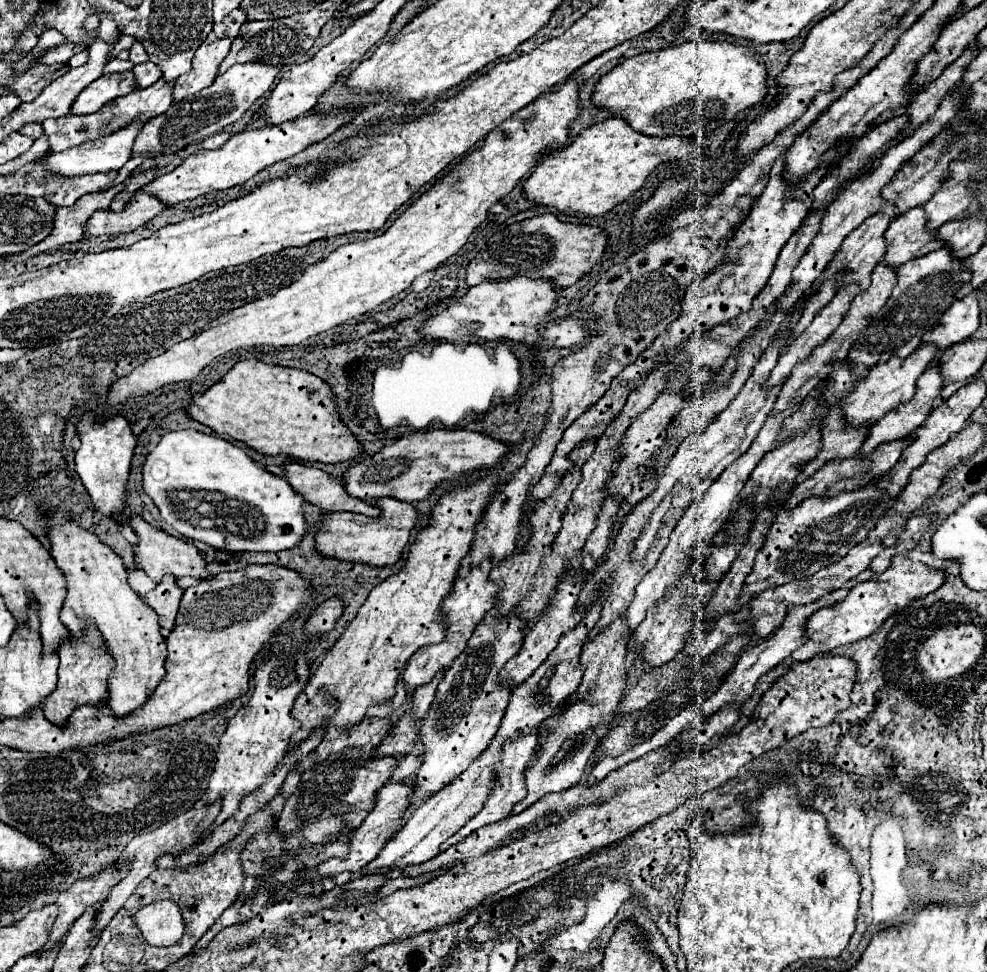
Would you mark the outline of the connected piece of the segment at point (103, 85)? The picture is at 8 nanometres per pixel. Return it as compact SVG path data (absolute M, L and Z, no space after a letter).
M119 72L119 74L105 74L99 80L91 82L73 102L71 112L73 114L93 114L97 112L103 104L127 96L129 92L137 90L135 88L135 76L133 72Z

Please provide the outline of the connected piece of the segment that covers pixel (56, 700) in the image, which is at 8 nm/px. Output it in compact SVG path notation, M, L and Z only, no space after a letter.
M87 628L87 632L81 638L71 636L69 640L61 642L57 650L61 664L59 664L59 682L55 692L43 700L41 708L53 724L65 724L71 716L71 712L83 704L99 704L107 696L107 678L111 674L111 668L115 666L115 660L107 652L107 644L103 644L103 636L95 632L95 628Z

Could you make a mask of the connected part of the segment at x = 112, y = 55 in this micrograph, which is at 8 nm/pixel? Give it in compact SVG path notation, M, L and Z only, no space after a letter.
M121 35L119 41L115 44L109 53L109 61L118 57L118 54L123 50L129 50L136 39L132 36Z

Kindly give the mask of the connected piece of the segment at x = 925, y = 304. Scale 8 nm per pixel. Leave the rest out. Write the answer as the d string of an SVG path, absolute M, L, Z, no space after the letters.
M939 248L923 258L909 260L907 264L899 266L893 294L889 296L885 306L875 316L871 316L867 332L863 332L859 340L855 340L855 346L851 346L851 352L847 356L859 380L867 378L869 368L879 362L887 362L891 356L909 356L921 344L923 334L929 332L953 304L955 292L963 286L963 282L969 282L969 278L971 272L965 270L963 260L955 260L947 248Z

